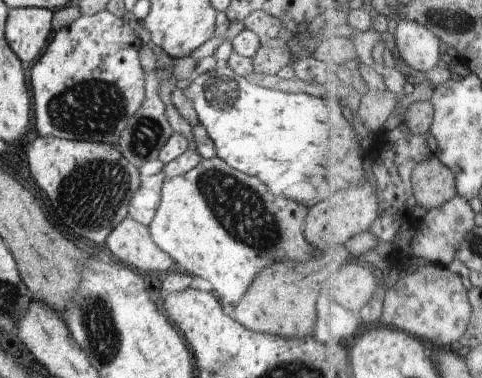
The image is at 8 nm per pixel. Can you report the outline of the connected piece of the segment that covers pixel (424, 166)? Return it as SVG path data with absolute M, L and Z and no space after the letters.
M438 156L415 167L414 189L418 204L428 211L440 209L460 196L457 173Z

